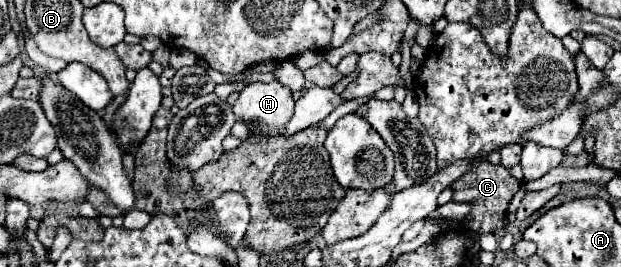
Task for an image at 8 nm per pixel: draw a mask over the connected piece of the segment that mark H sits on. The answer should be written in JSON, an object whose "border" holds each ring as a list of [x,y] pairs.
{"border":[[[253,82],[253,84],[247,84],[235,106],[233,106],[233,112],[235,112],[235,126],[231,130],[233,136],[237,136],[239,140],[247,140],[251,136],[277,136],[279,130],[289,122],[289,118],[293,116],[293,94],[287,86],[283,86],[281,82],[271,82],[271,84],[263,84],[263,82]]]}

